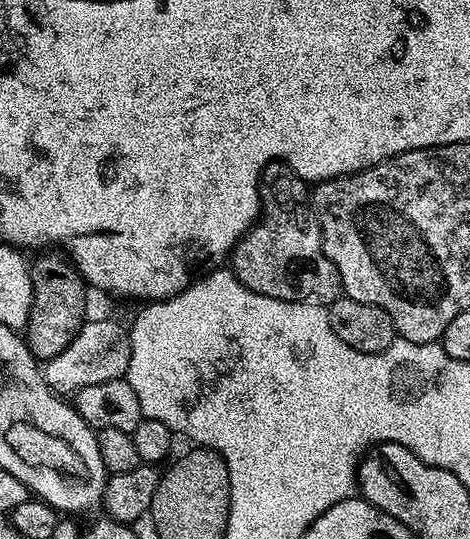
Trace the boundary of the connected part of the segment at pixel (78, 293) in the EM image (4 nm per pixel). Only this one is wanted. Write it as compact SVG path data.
M47 250L39 255L43 254L44 256L39 256L36 260L32 259L29 264L33 302L25 329L26 347L39 362L46 362L61 354L61 350L65 350L65 346L73 342L73 338L79 333L89 316L86 296L89 288L75 269L75 265L62 251Z

